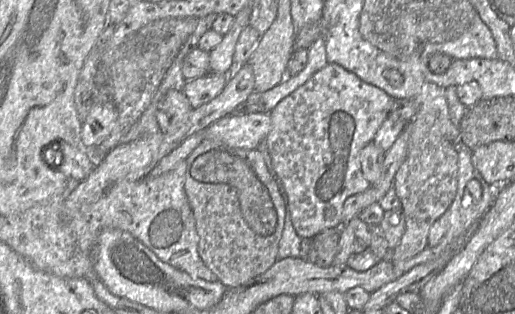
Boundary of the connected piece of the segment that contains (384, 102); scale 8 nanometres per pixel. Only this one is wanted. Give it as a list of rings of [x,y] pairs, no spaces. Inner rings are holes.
[[[329,63],[310,80],[280,101],[270,112],[271,130],[266,138],[275,173],[289,195],[290,214],[303,238],[313,238],[321,231],[344,222],[343,210],[349,197],[372,187],[379,179],[369,181],[361,169],[362,149],[374,137],[395,107],[396,99],[369,84],[340,65]]]

